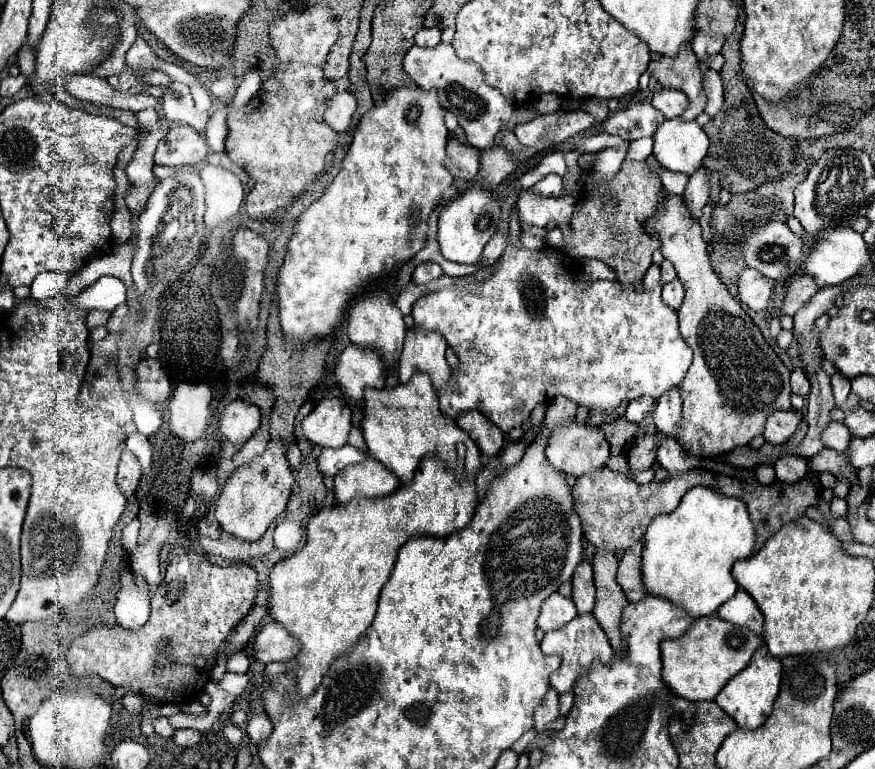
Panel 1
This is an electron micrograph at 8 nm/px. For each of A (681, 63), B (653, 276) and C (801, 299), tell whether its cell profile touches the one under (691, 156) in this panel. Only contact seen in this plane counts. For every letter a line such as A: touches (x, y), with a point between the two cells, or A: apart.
A: touches (686, 121)
B: apart
C: apart

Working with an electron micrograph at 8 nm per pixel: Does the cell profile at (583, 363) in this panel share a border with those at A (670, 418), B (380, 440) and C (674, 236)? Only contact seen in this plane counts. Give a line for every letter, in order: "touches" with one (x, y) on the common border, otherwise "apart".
A: touches (666, 391)
B: touches (447, 415)
C: touches (687, 344)

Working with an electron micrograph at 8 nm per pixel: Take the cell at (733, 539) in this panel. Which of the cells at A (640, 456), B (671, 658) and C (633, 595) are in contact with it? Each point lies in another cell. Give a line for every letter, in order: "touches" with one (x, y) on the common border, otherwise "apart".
A: apart
B: touches (705, 616)
C: touches (644, 585)

